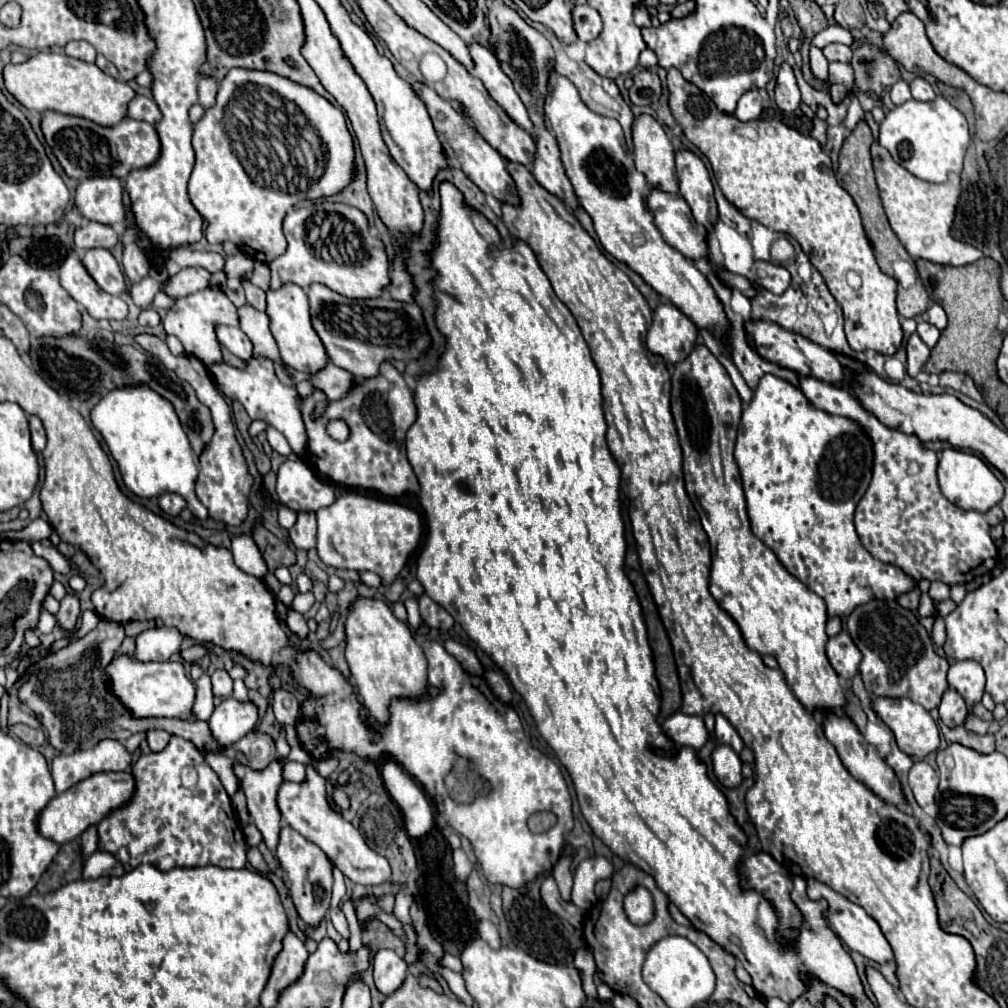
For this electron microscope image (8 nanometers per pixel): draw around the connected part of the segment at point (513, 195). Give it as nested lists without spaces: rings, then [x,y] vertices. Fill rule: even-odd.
[[[413,82],[413,92],[425,102],[429,116],[433,120],[433,126],[437,130],[437,134],[441,136],[441,140],[447,144],[455,164],[459,164],[459,168],[489,196],[497,198],[499,202],[511,202],[517,204],[517,192],[515,192],[515,184],[513,178],[509,176],[507,168],[505,168],[505,160],[501,158],[501,154],[491,148],[473,126],[469,126],[469,122],[465,122],[465,118],[461,118],[461,114],[457,114],[457,110],[453,110],[453,106],[449,106],[447,100],[443,100],[433,88],[429,88],[427,84],[421,82]]]

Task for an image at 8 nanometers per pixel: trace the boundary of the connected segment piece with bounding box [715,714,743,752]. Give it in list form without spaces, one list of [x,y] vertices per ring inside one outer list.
[[[715,714],[715,736],[717,736],[717,742],[729,744],[735,752],[741,752],[743,740],[723,714]]]

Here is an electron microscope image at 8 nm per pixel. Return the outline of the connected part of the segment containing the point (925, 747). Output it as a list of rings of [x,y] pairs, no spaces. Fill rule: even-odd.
[[[877,698],[873,710],[895,734],[899,750],[911,758],[923,760],[939,748],[941,738],[937,722],[921,704],[915,704],[909,698]]]

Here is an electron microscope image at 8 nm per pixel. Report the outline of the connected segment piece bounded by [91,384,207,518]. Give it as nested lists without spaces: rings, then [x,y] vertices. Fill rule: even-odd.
[[[145,384],[121,386],[99,400],[91,410],[91,422],[109,446],[119,464],[123,482],[133,494],[153,498],[163,492],[175,492],[185,498],[193,516],[207,518],[207,508],[195,496],[197,460],[173,404],[167,398],[161,398],[161,394]]]

